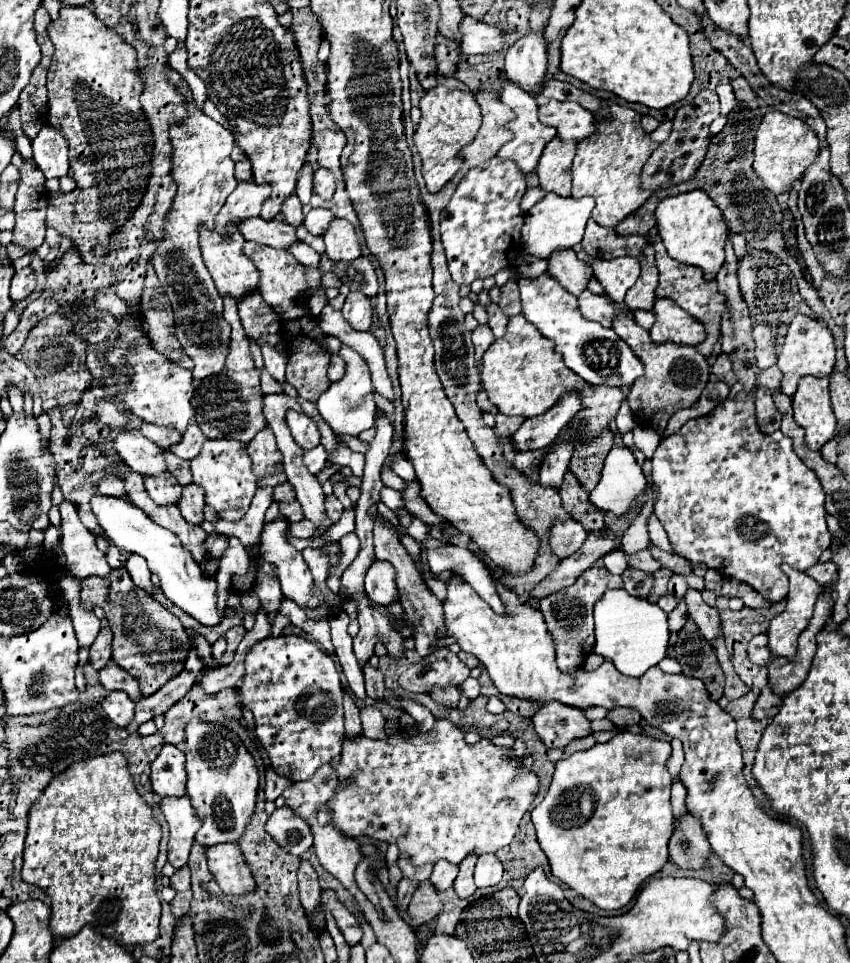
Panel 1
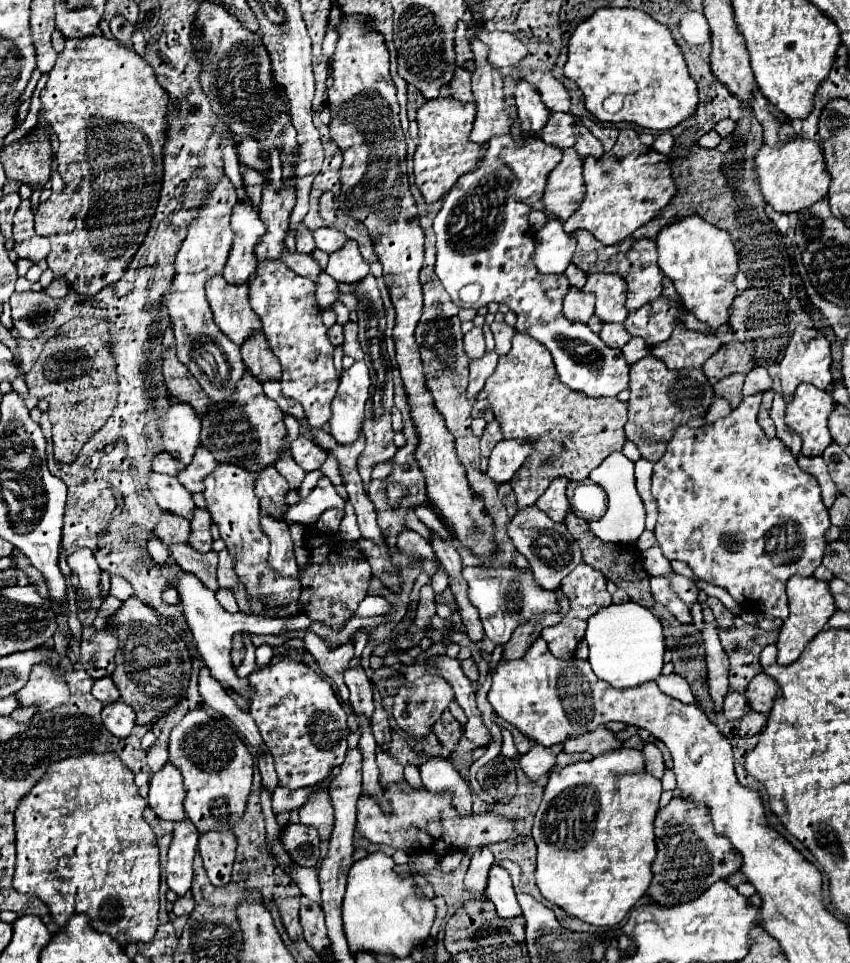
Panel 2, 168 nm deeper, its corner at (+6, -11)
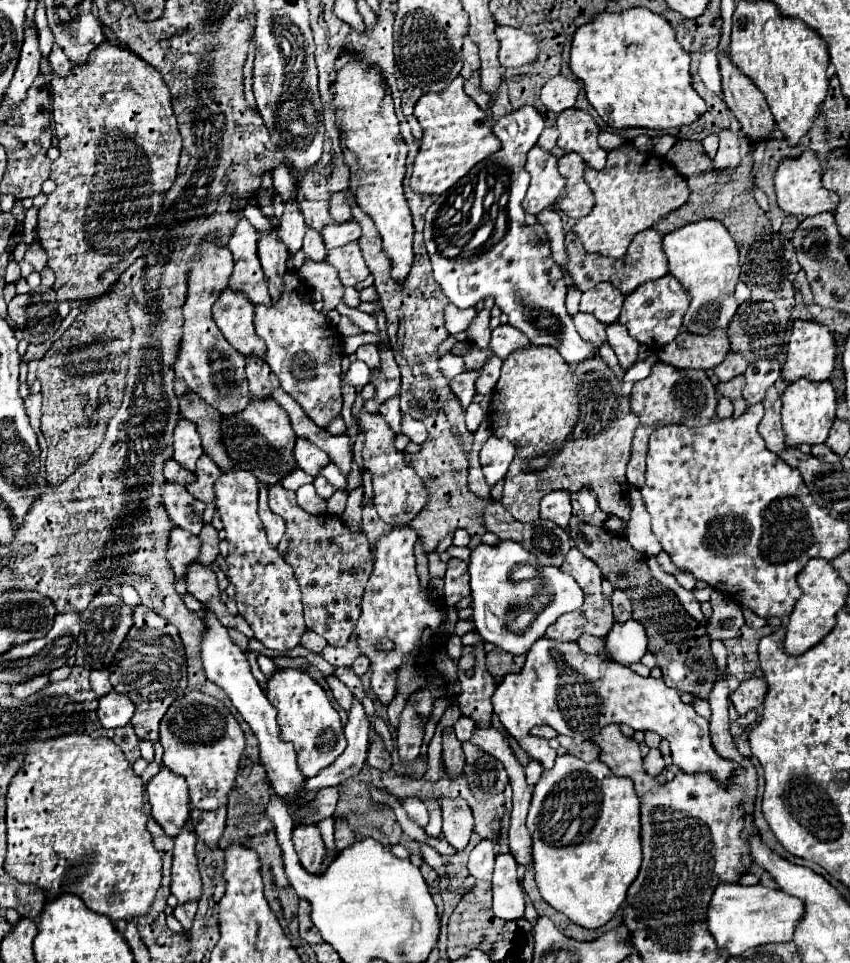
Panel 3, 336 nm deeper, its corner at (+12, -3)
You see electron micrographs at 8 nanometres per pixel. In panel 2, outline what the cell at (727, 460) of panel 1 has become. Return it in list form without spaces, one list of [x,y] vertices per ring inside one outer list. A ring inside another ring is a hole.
[[[762,392],[754,394],[754,396],[746,396],[742,398],[742,402],[738,404],[738,408],[734,408],[726,418],[716,420],[714,424],[706,424],[702,428],[688,428],[682,426],[676,430],[676,434],[672,436],[672,440],[668,442],[666,454],[662,456],[662,460],[658,460],[654,464],[654,474],[652,474],[652,496],[658,500],[658,522],[656,522],[656,542],[660,544],[664,556],[668,560],[682,560],[686,562],[692,572],[706,580],[708,584],[720,586],[724,590],[728,590],[728,594],[738,602],[760,602],[764,604],[764,612],[768,612],[768,616],[774,618],[782,618],[786,620],[788,616],[788,598],[786,598],[786,580],[792,574],[802,574],[802,576],[810,576],[814,574],[814,570],[820,566],[822,562],[822,554],[824,554],[824,532],[830,528],[830,520],[828,520],[828,510],[822,502],[820,496],[820,486],[816,482],[816,478],[808,472],[804,472],[796,458],[792,456],[790,448],[786,448],[778,438],[768,438],[764,434],[764,430],[758,426],[756,416],[758,416],[758,408],[760,408],[760,400],[762,400]]]

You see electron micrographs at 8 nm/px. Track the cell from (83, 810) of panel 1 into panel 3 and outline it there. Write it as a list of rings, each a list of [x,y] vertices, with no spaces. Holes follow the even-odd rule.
[[[68,734],[30,744],[24,764],[12,778],[6,794],[8,854],[4,870],[24,884],[40,886],[50,896],[62,892],[76,894],[90,910],[110,920],[140,916],[150,908],[162,880],[162,860],[146,830],[148,814],[142,804],[144,782],[134,774],[124,752],[110,738]]]

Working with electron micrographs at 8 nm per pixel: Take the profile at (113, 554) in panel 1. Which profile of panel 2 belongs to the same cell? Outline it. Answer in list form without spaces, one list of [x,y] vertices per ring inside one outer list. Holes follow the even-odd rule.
[[[110,576],[110,596],[116,596],[122,600],[122,598],[134,596],[134,590],[122,576]]]

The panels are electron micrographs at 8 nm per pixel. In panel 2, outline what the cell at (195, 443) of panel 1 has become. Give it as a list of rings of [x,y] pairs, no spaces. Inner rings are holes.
[[[200,446],[198,452],[194,452],[194,460],[182,472],[178,472],[176,478],[188,492],[202,492],[202,480],[214,470],[216,464],[218,462],[214,456],[204,446]]]

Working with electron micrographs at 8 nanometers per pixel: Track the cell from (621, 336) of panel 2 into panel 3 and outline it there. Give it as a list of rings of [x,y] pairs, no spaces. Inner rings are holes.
[[[618,322],[606,326],[606,334],[608,334],[608,344],[614,348],[620,366],[622,368],[632,368],[632,364],[638,360],[640,344],[636,340],[632,340],[628,330]]]

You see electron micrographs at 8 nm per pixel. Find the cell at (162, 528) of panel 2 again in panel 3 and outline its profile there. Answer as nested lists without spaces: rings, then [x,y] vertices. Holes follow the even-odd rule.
[[[172,528],[168,542],[168,562],[178,580],[184,578],[184,572],[188,572],[188,564],[198,562],[198,552],[200,552],[198,536],[184,532],[182,528]]]

